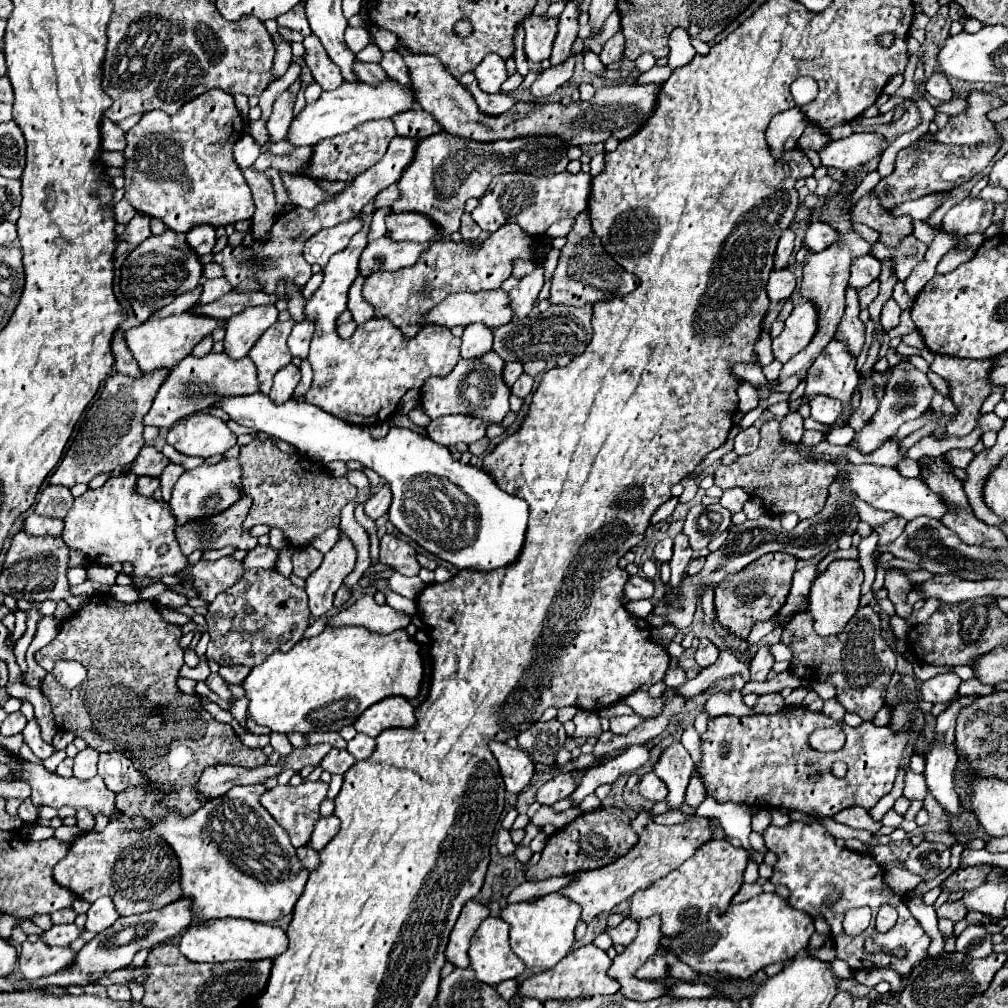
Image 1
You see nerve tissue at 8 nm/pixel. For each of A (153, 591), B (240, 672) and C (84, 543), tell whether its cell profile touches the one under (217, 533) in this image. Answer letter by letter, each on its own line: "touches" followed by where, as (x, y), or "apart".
A: apart
B: apart
C: touches (178, 543)

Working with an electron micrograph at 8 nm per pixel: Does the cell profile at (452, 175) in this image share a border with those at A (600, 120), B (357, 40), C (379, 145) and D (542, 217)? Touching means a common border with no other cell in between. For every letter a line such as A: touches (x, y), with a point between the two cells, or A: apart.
A: touches (506, 138)
B: apart
C: apart
D: touches (519, 172)

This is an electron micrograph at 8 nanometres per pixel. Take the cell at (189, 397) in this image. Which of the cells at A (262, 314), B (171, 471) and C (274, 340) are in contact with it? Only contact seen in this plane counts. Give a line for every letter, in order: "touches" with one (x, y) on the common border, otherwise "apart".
A: touches (233, 357)
B: apart
C: touches (256, 371)

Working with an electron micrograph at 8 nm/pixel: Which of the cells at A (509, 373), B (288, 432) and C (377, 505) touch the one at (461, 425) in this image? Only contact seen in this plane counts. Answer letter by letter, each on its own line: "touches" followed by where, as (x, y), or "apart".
A: apart
B: touches (435, 441)
C: apart

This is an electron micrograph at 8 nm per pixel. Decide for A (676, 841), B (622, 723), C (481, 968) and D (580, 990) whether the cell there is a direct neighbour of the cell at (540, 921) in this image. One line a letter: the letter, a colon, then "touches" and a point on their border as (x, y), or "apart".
A: touches (573, 901)
B: apart
C: touches (510, 944)
D: touches (556, 963)

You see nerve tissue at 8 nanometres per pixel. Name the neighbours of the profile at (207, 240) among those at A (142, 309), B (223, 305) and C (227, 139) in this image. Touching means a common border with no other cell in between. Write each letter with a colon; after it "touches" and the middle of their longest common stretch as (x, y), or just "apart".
A: touches (189, 247)
B: apart
C: touches (200, 224)

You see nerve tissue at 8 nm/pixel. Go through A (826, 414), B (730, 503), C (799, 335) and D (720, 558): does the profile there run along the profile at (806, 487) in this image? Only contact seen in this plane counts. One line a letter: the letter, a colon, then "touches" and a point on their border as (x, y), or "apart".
A: apart
B: touches (739, 487)
C: apart
D: touches (824, 502)

